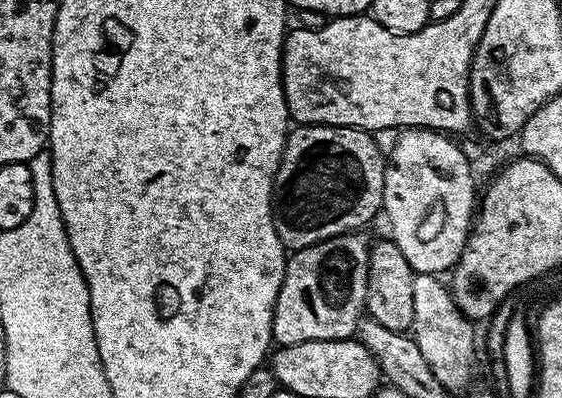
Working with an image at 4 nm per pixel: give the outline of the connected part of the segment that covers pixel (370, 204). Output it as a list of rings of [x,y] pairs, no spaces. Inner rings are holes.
[[[296,124],[288,132],[273,186],[275,230],[284,250],[304,249],[343,233],[366,230],[366,225],[375,216],[380,216],[383,207],[384,168],[385,154],[368,130],[340,125]]]

